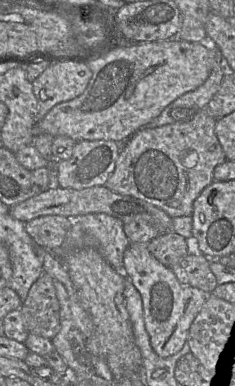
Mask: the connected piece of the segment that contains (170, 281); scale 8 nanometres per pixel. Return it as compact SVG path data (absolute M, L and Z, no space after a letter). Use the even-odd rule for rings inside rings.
M130 243L123 263L126 277L141 295L145 329L152 349L161 358L177 353L187 341L191 324L211 293L180 283L171 268L150 253L147 243Z

